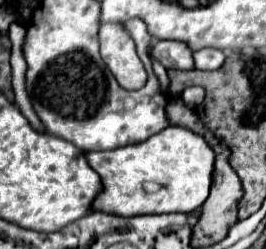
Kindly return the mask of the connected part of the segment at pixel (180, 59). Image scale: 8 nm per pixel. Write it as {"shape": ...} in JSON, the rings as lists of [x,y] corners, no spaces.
{"shape":[[[158,40],[158,42],[154,42],[152,56],[156,60],[160,60],[164,68],[176,68],[176,70],[192,70],[194,68],[192,50],[184,42]]]}

